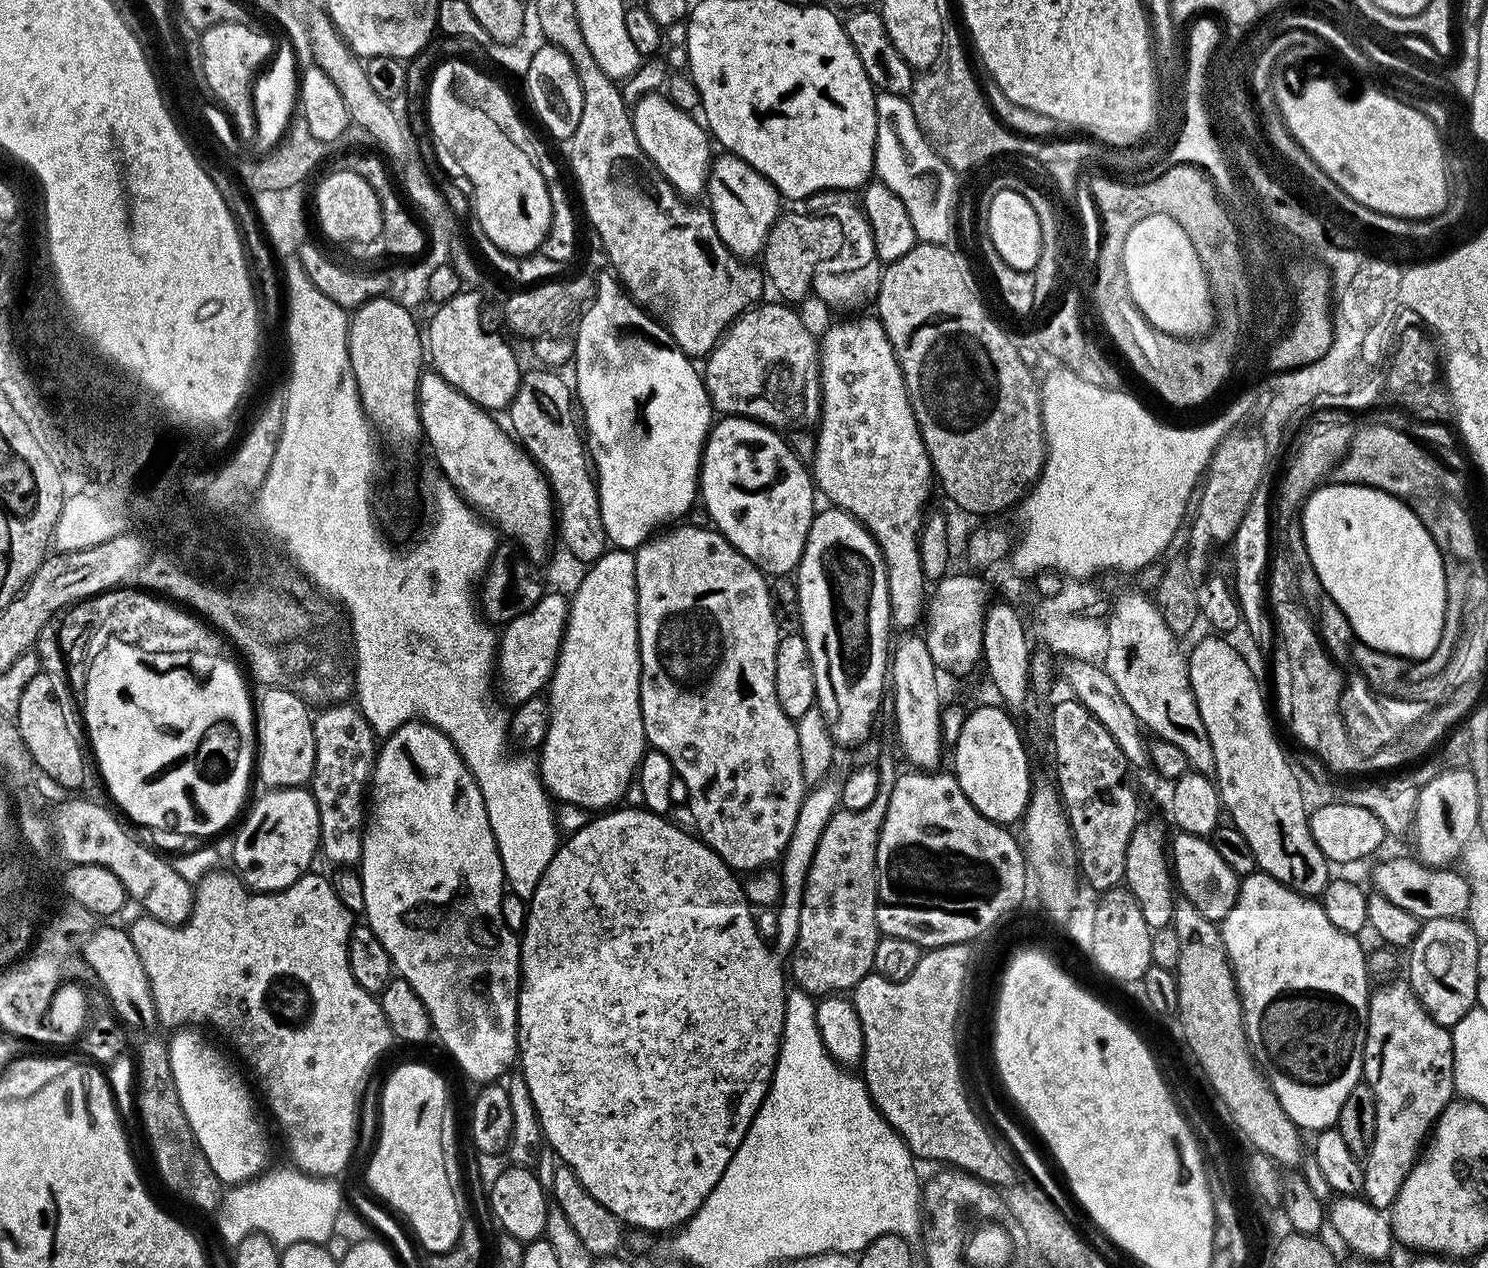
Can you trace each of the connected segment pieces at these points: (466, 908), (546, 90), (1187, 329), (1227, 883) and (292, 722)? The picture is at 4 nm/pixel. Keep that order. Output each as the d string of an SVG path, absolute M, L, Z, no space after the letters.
M409 722L394 730L379 745L370 773L370 811L366 816L364 849L358 863L360 892L364 895L364 916L367 927L382 942L386 954L392 960L399 979L404 980L422 998L422 1006L430 1014L435 1039L444 1043L444 1048L456 1059L456 1064L472 1080L496 1082L518 1060L516 1046L516 1023L518 1022L518 998L520 997L520 941L517 933L511 932L502 918L502 898L506 894L506 881L498 846L490 830L490 818L486 814L486 802L482 790L472 776L460 751L452 745L452 739L435 727L423 722Z
M547 42L532 53L529 68L522 76L524 88L528 91L528 100L536 111L544 128L556 140L571 141L574 130L578 130L578 118L582 118L582 86L574 62L561 50Z
M1158 211L1133 225L1124 237L1122 269L1132 301L1159 332L1200 338L1213 327L1213 302L1207 274L1195 253L1194 243L1174 217Z
M1177 831L1175 835L1176 837L1173 840L1171 837L1170 840L1170 868L1174 873L1174 880L1179 891L1206 919L1224 921L1226 914L1234 910L1234 902L1240 893L1241 877L1237 876L1234 870L1230 870L1230 866L1226 866L1226 862L1218 854L1216 847L1207 839L1182 831Z
M267 687L256 702L256 774L267 789L307 785L314 773L316 747L307 703L287 688Z

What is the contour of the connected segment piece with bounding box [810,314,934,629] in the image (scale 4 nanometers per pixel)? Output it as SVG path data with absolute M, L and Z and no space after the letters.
M873 315L866 316L864 318L856 318L854 320L848 320L852 318L846 318L844 322L834 322L830 326L827 332L820 338L818 347L820 350L820 418L818 421L818 427L820 429L815 429L815 437L816 437L816 454L813 459L810 461L810 475L814 481L815 487L818 489L818 492L821 492L822 495L828 499L827 503L831 505L833 508L840 508L843 512L848 512L853 516L858 523L863 524L865 528L868 529L870 535L876 539L876 545L879 546L880 551L884 553L884 565L888 568L888 597L890 598L890 606L892 607L892 622L893 625L898 629L900 628L912 628L916 623L918 625L921 623L922 617L925 615L925 605L926 605L926 581L924 579L924 571L922 570L922 566L920 565L920 537L921 537L921 529L922 529L922 519L925 517L923 512L924 503L928 500L928 495L931 494L932 488L934 492L934 473L932 471L932 463L930 462L930 458L928 457L928 451L926 450L926 446L922 442L922 438L920 437L920 431L918 430L918 422L914 418L914 410L910 406L910 398L906 394L906 386L905 380L902 378L900 364L897 362L896 355L893 352L893 346L889 341L889 336L885 332L885 328L882 326L880 320Z

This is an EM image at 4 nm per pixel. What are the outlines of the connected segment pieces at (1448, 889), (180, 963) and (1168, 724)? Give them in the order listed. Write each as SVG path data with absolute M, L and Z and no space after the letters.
M1396 856L1393 860L1382 861L1372 872L1372 888L1394 906L1412 912L1421 921L1463 917L1470 902L1469 877L1463 871L1451 872L1453 869L1448 866L1429 866L1409 856Z
M213 870L205 874L194 888L194 899L192 901L192 915L184 924L180 925L166 925L156 920L154 917L147 914L140 914L140 917L133 922L132 928L127 929L127 934L133 942L133 946L141 959L142 966L145 967L146 978L149 979L149 988L152 991L153 1004L156 1007L157 1018L161 1025L165 1024L168 1030L179 1030L185 1026L204 1026L200 1024L209 1024L216 1032L221 1032L230 1043L236 1047L236 1052L249 1064L250 1067L256 1071L256 1076L260 1079L260 1084L264 1087L264 1096L268 1099L268 1108L272 1111L274 1119L280 1123L280 1128L284 1131L284 1140L288 1143L288 1152L292 1155L291 1162L301 1172L308 1173L316 1177L339 1177L339 1172L347 1166L352 1160L352 1151L356 1148L356 1111L360 1108L360 1099L364 1096L364 1087L368 1084L368 1079L372 1076L372 1067L376 1064L376 1059L383 1054L388 1048L388 1043L393 1043L394 1037L392 1031L388 1029L388 1023L384 1017L384 1011L380 1009L380 1001L375 995L366 990L362 990L362 986L358 986L358 982L354 982L354 974L350 974L350 962L348 961L348 935L352 933L354 921L352 916L348 913L348 908L342 901L336 897L336 892L332 889L332 884L324 876L312 876L313 874L305 874L300 876L293 885L286 886L283 891L279 892L257 892L249 890L239 875L233 874L231 871L220 872L221 870Z
M1124 592L1113 602L1106 621L1108 645L1102 667L1110 674L1110 682L1118 686L1118 694L1126 698L1126 706L1134 710L1153 737L1180 748L1195 771L1215 773L1214 746L1210 746L1210 734L1202 726L1202 714L1198 714L1188 677L1188 657L1180 653L1178 637L1163 620L1155 599L1147 600L1140 592Z

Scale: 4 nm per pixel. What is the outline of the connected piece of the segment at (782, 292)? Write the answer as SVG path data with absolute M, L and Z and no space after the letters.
M807 211L788 212L776 217L764 244L762 253L762 272L767 283L777 292L781 301L789 305L799 305L810 296L812 292L812 279L814 278L814 262L825 243L824 231L829 231L830 226L819 214L809 214Z

